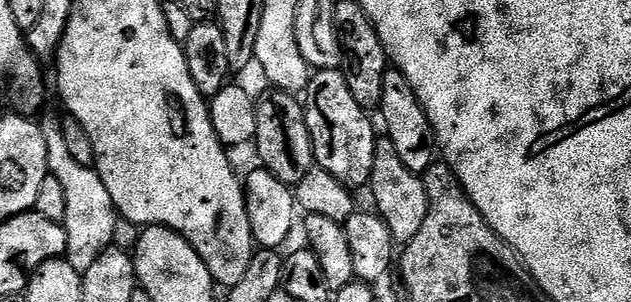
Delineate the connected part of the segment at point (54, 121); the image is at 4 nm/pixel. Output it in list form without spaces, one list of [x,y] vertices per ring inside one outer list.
[[[40,118],[39,124],[43,131],[43,139],[47,139],[47,163],[49,176],[59,179],[67,198],[67,215],[63,222],[67,231],[67,251],[64,260],[71,263],[71,267],[81,274],[85,274],[87,267],[103,255],[103,251],[114,244],[113,236],[117,233],[119,214],[107,187],[103,187],[103,179],[97,174],[93,165],[78,163],[70,155],[63,140],[62,118]]]

